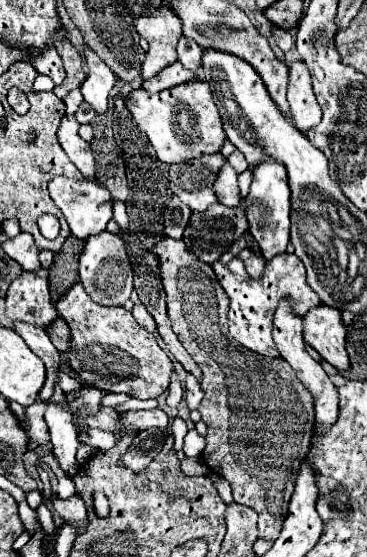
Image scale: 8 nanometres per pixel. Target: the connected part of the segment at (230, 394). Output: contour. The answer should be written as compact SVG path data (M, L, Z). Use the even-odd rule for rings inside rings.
M163 237L161 241L157 241L157 245L153 247L153 255L159 261L159 277L167 295L167 313L173 333L203 371L203 399L199 403L199 413L209 431L205 435L207 447L201 457L217 475L229 481L233 489L233 501L257 511L259 537L275 541L287 515L287 505L293 495L301 459L309 453L311 435L315 429L313 397L309 395L309 391L305 391L305 385L293 375L289 363L279 357L269 359L253 351L245 351L245 347L231 339L227 331L229 301L225 299L225 291L221 291L221 285L213 275L211 265L193 259L185 243L171 237Z

